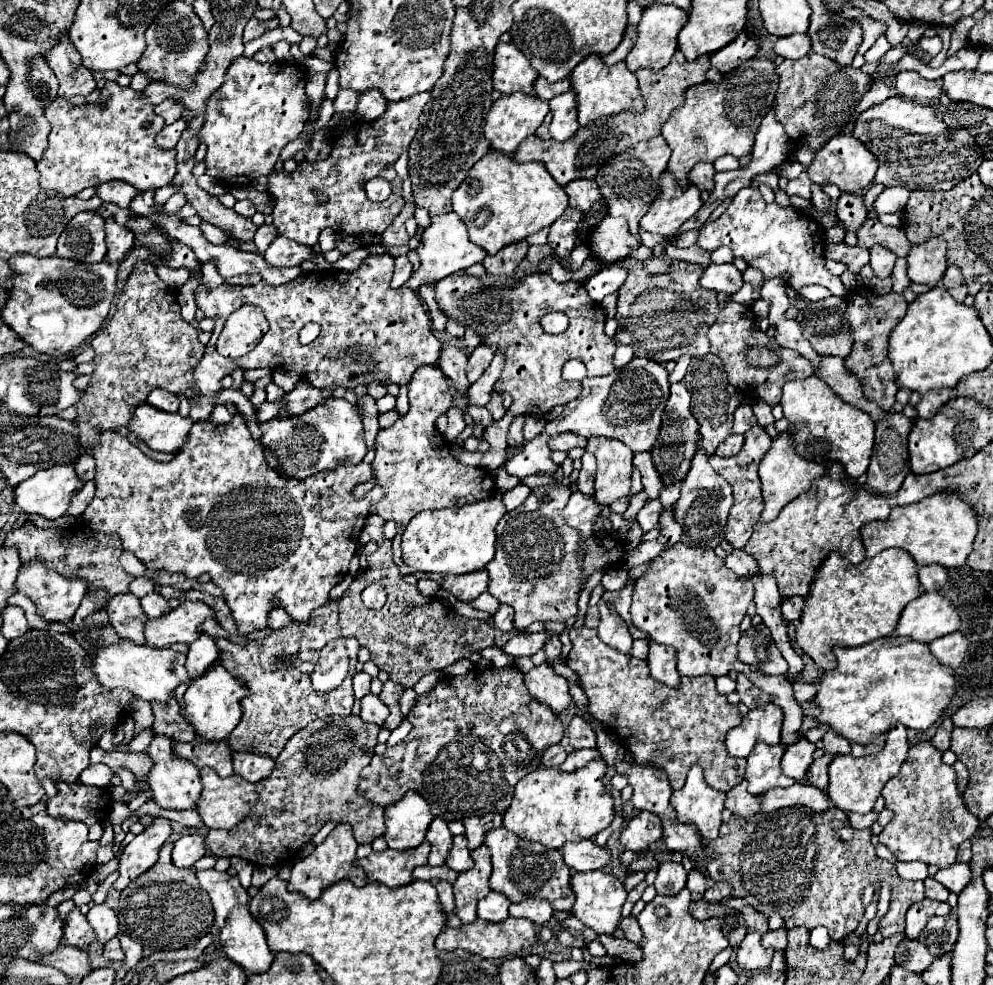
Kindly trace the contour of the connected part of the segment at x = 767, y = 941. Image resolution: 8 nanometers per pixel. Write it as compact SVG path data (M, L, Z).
M776 929L776 931L768 931L766 935L762 935L762 945L764 947L772 947L772 949L784 949L786 947L786 933L788 929Z

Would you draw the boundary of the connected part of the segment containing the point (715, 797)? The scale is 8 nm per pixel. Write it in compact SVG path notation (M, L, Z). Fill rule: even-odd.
M698 765L690 767L686 785L672 793L670 805L676 809L678 823L692 823L706 839L716 839L722 825L720 815L724 809L724 793L712 789Z

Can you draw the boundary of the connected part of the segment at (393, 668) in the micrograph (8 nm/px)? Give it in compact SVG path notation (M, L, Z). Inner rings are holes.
M368 515L368 521L366 521L364 529L378 543L378 551L372 557L368 557L368 569L362 573L364 579L354 579L352 585L348 587L348 591L340 597L340 601L338 601L338 605L340 605L340 627L342 627L344 637L358 639L358 643L370 651L370 659L378 665L378 669L386 671L390 675L390 679L398 681L400 685L404 685L408 689L408 687L414 687L420 681L420 677L424 677L424 675L428 675L432 671L442 671L446 665L450 665L450 663L454 663L454 661L458 661L462 657L470 657L476 651L492 647L494 645L494 629L482 619L464 619L464 617L460 617L452 607L442 605L442 601L438 597L424 597L424 595L420 595L416 585L406 583L398 575L398 569L396 569L396 565L392 561L392 547L390 547L392 543L382 537L382 525L384 525L384 519L380 519L376 515ZM390 575L398 575L398 577L390 577ZM382 577L390 577L390 579L382 581L382 585L384 585L384 589L388 593L388 601L386 601L386 605L382 609L368 611L368 607L360 601L360 593L370 583L374 583L374 581L368 581L368 579L382 579Z

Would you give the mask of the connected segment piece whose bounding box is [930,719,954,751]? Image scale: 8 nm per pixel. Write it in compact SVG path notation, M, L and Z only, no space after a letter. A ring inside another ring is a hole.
M944 719L944 721L942 721L942 725L938 727L936 735L930 739L930 743L932 743L936 749L940 749L940 751L948 751L948 745L950 745L950 733L952 733L952 729L954 729L952 721L950 721L950 719Z

